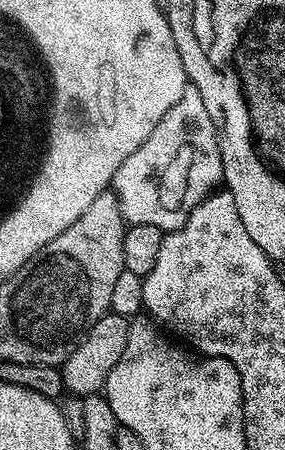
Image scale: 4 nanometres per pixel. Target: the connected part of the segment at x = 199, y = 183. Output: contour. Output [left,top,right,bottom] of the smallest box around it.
[112,86,223,233]

